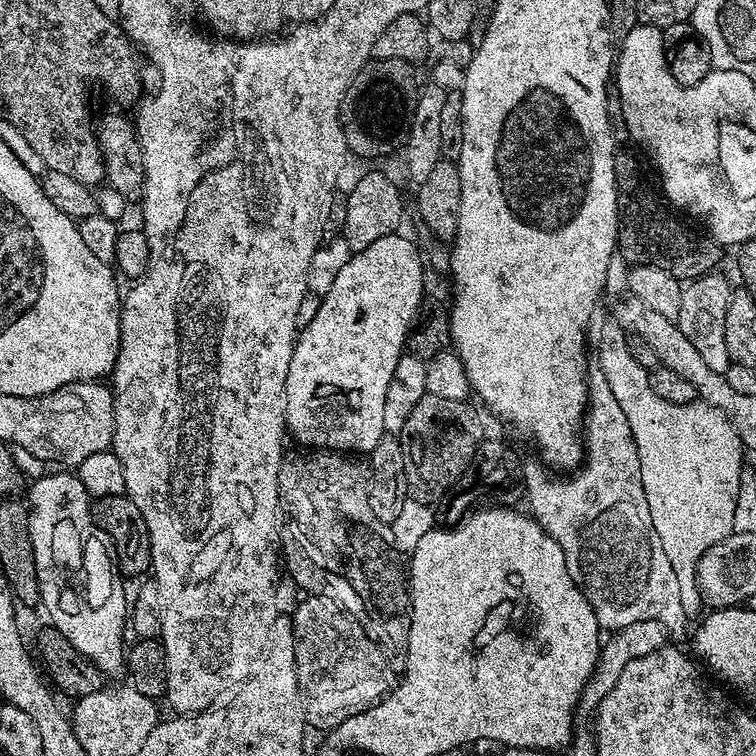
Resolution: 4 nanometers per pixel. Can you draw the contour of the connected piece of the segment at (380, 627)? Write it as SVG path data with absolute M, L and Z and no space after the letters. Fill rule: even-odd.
M300 450L297 456L291 454L285 455L280 461L280 469L278 470L278 490L280 491L280 502L285 510L293 513L294 519L297 521L297 535L301 537L302 543L308 549L309 556L315 560L316 564L322 566L326 570L327 579L334 586L334 593L337 594L336 603L345 605L350 601L352 596L364 601L364 612L368 619L363 619L363 625L368 637L373 640L386 654L388 664L392 668L393 673L403 673L406 666L406 658L408 657L408 643L410 642L410 622L412 621L412 593L410 591L410 576L406 571L405 557L394 546L394 534L391 527L387 523L384 524L376 517L377 509L374 507L373 501L370 499L370 484L366 479L366 472L363 467L360 468L355 464L355 459L349 458L347 455L333 452L331 450Z

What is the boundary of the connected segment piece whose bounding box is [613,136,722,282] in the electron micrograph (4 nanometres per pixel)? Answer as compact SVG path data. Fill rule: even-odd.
M630 136L614 155L616 201L618 202L619 230L617 232L617 251L629 265L655 266L674 274L677 280L687 282L698 276L709 275L720 260L721 245L707 235L692 232L690 225L695 225L695 216L684 204L676 204L672 196L666 195L664 172L658 170L655 154L650 154L650 146L642 146L641 140Z

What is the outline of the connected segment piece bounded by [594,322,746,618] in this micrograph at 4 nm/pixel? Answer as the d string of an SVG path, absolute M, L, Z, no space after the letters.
M609 322L601 330L594 352L600 355L599 372L606 374L606 382L610 382L618 406L626 414L626 422L630 422L630 434L634 434L634 446L638 446L642 490L646 490L650 522L654 522L654 534L658 534L662 550L666 550L666 558L674 566L682 610L685 617L699 617L702 601L696 585L698 562L710 546L733 533L734 508L742 479L740 463L746 457L740 436L730 421L709 404L675 404L658 398L650 390L649 369L638 366L630 358L626 333L619 324Z

